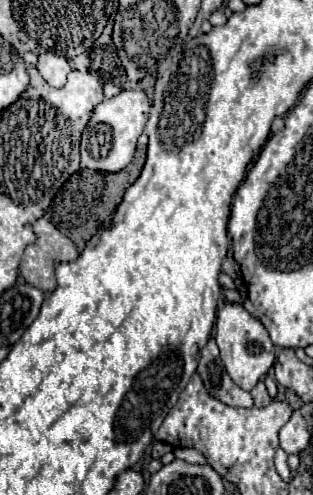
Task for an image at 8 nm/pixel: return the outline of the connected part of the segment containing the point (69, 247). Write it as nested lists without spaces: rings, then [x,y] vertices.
[[[40,218],[32,224],[36,242],[30,244],[24,250],[22,262],[20,262],[20,274],[26,278],[28,284],[52,292],[56,288],[56,264],[58,262],[72,262],[78,258],[78,250],[72,244],[70,238],[58,232],[58,228],[46,220]]]

